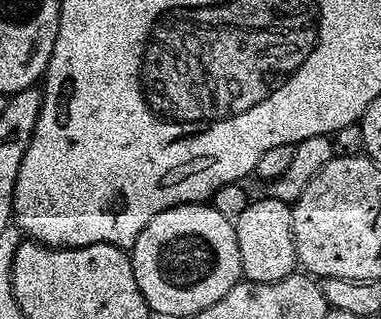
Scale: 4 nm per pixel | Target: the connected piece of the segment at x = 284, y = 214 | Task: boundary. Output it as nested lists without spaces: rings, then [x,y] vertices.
[[[264,195],[263,200],[252,199],[234,220],[237,250],[241,250],[241,270],[252,284],[268,284],[284,280],[296,271],[295,239],[291,205]]]

